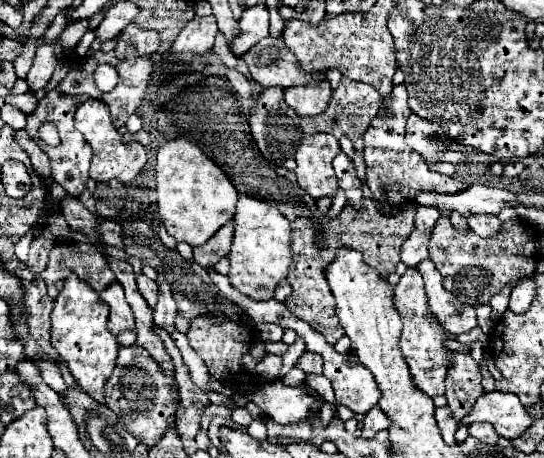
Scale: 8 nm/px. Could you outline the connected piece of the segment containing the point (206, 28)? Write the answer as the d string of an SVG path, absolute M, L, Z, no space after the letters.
M215 16L193 18L185 24L179 32L177 40L173 42L173 52L193 52L193 54L207 54L213 48L213 40L217 36L217 20Z

